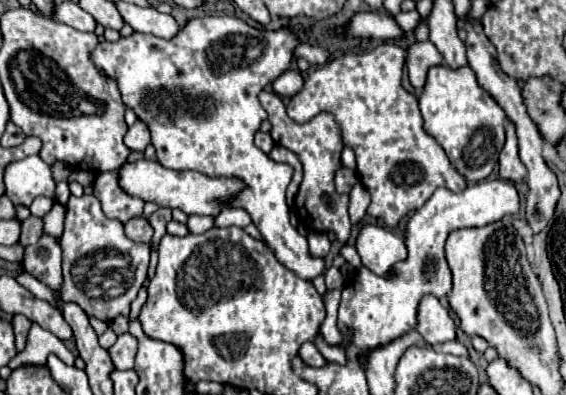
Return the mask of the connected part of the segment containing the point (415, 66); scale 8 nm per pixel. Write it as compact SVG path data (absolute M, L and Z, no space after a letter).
M425 40L425 42L415 42L409 46L407 72L409 72L409 80L417 94L421 94L421 90L423 90L427 68L431 68L435 64L443 64L443 56L439 56L439 50L435 48L435 44Z

